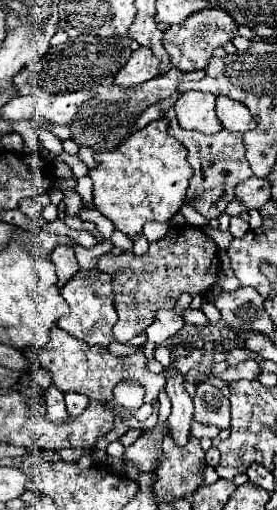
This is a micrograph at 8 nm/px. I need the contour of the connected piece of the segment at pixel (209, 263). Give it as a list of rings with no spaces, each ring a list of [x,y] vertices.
[[[178,224],[178,230],[170,228],[168,234],[162,240],[152,242],[146,254],[142,254],[142,256],[136,256],[132,252],[122,252],[120,256],[104,254],[104,256],[100,256],[96,268],[100,272],[112,274],[112,278],[114,278],[114,296],[116,296],[114,308],[118,312],[118,322],[114,324],[112,332],[114,332],[114,338],[118,342],[128,342],[136,334],[144,332],[144,328],[150,324],[150,320],[152,320],[152,316],[154,316],[154,312],[158,308],[164,308],[164,310],[166,308],[174,308],[174,304],[176,304],[176,300],[178,300],[178,296],[182,292],[190,292],[190,294],[206,294],[206,292],[210,292],[212,286],[218,280],[220,260],[218,260],[218,246],[208,234],[204,234],[196,226]]]

